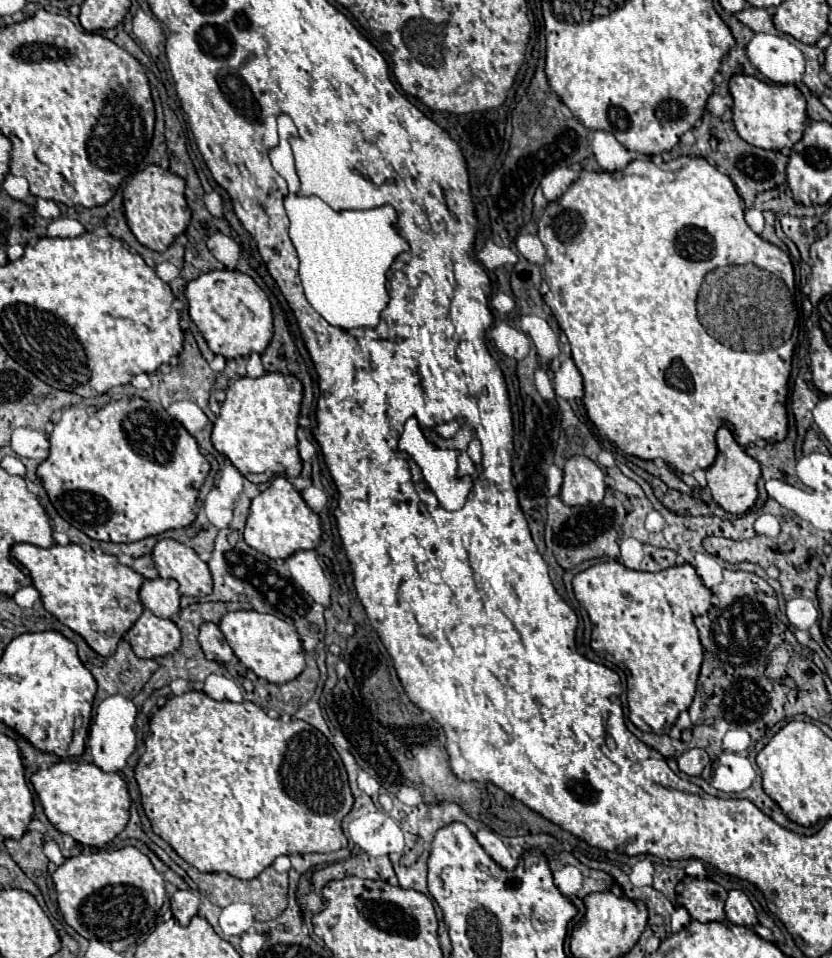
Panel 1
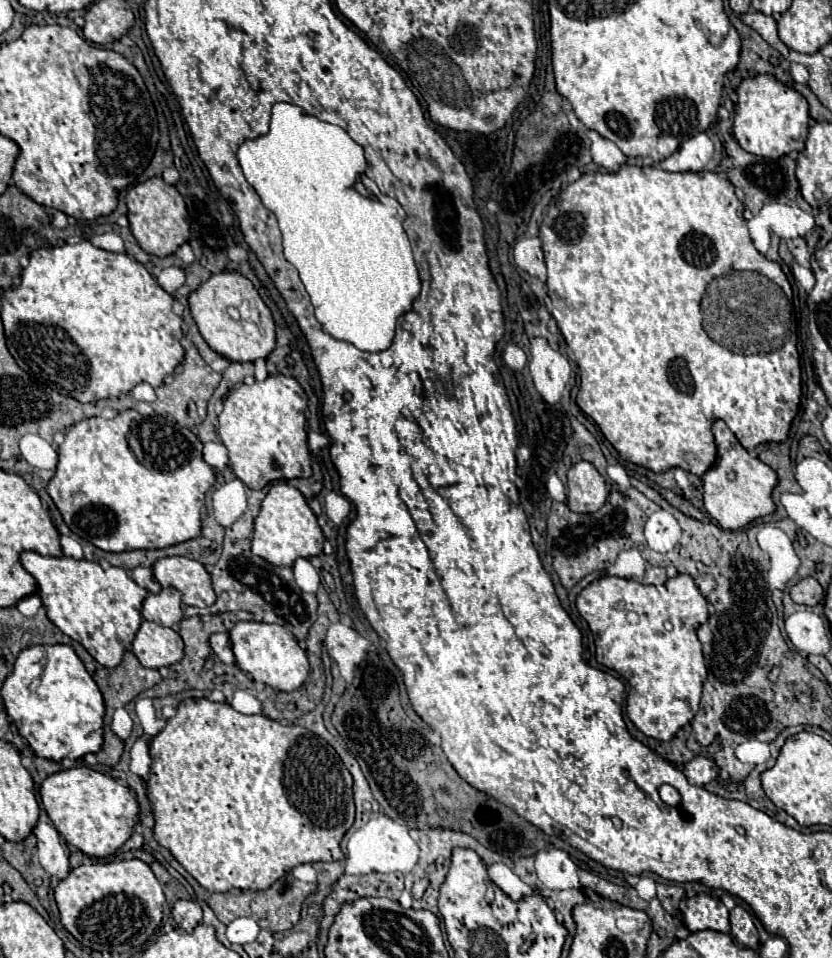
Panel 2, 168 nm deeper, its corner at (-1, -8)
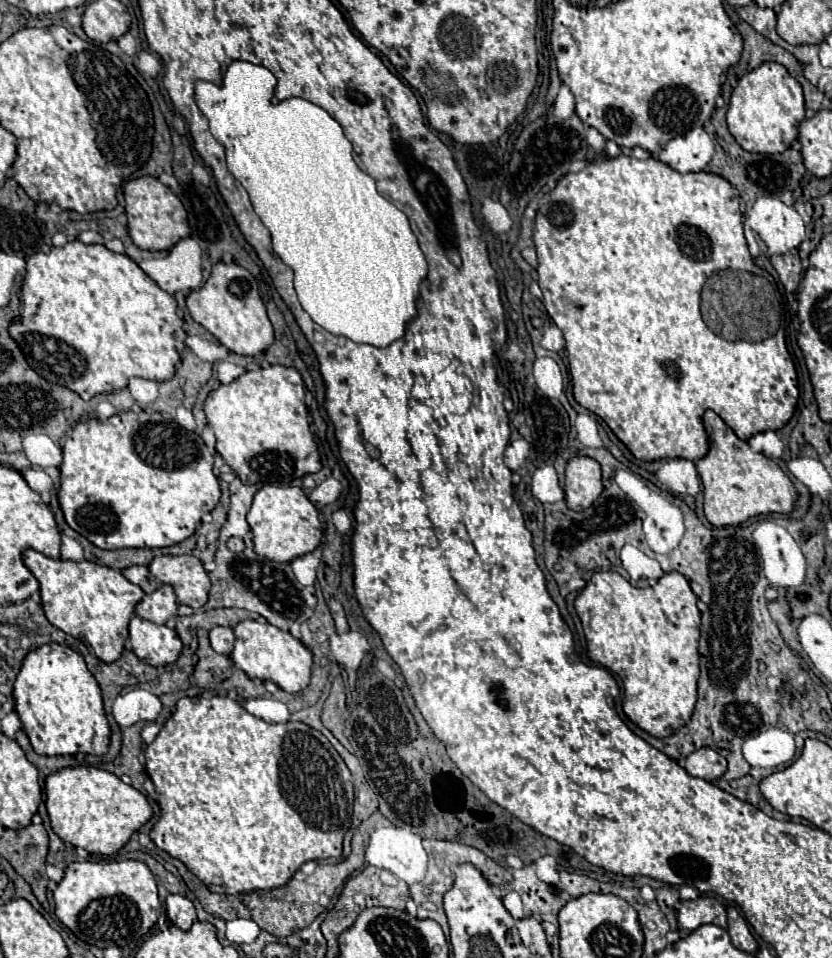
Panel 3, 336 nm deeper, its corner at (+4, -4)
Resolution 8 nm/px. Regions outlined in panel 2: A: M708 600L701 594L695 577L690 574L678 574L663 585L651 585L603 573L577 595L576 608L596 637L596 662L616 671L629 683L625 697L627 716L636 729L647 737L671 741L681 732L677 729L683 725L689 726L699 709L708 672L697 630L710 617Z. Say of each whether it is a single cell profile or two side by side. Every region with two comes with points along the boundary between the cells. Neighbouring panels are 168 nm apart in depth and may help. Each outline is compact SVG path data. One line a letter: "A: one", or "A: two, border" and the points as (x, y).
A: one

